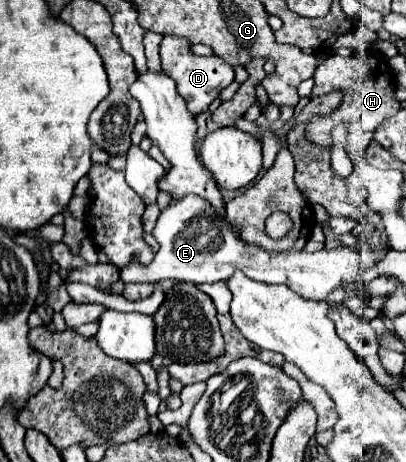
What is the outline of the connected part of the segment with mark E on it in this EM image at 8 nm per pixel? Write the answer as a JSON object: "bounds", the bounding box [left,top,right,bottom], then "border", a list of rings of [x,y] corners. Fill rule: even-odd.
{"bounds":[120,196,378,300],"border":[[[182,196],[180,200],[170,200],[170,204],[160,212],[152,236],[158,240],[160,250],[148,266],[128,264],[120,270],[120,280],[130,284],[160,280],[182,280],[192,284],[212,284],[218,280],[228,280],[236,270],[244,272],[248,278],[266,284],[286,284],[296,294],[308,300],[324,300],[334,288],[342,284],[354,284],[364,270],[378,264],[376,254],[370,248],[334,248],[320,252],[264,252],[258,244],[248,244],[238,238],[224,222],[220,222],[218,212],[212,214],[212,204],[200,196]],[[204,228],[216,228],[216,236],[206,242]]]}

